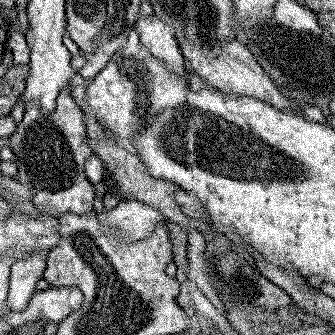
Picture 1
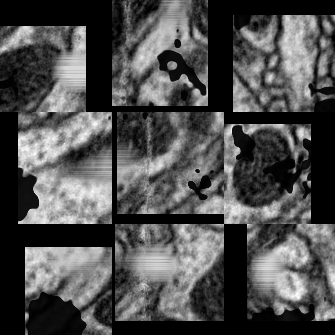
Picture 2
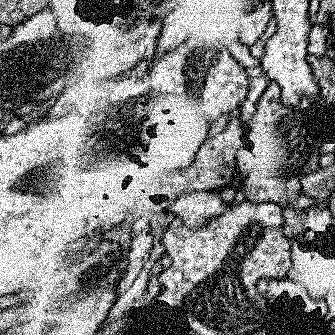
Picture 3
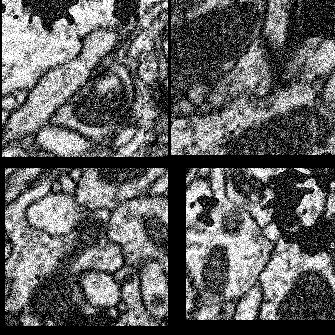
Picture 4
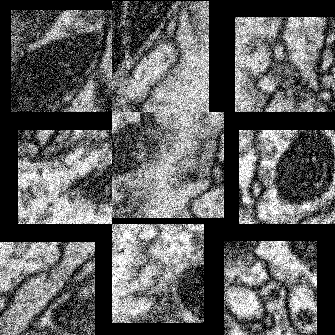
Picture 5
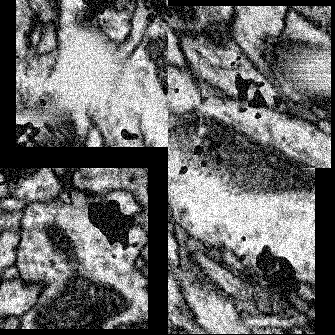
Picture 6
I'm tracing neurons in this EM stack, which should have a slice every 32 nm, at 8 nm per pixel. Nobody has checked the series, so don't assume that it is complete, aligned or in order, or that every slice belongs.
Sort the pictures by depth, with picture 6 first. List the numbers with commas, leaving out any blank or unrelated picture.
6, 3, 1, 2, 4, 5

